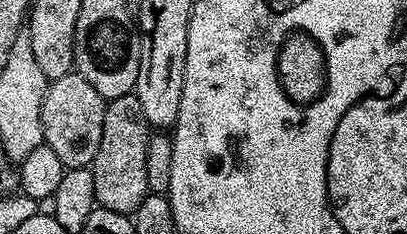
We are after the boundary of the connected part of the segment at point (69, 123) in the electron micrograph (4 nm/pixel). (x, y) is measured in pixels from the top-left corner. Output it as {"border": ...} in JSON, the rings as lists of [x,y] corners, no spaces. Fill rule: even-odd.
{"border":[[[74,71],[63,79],[52,82],[43,99],[43,135],[45,144],[59,155],[66,169],[84,169],[92,166],[99,139],[103,139],[103,115],[107,101]]]}

